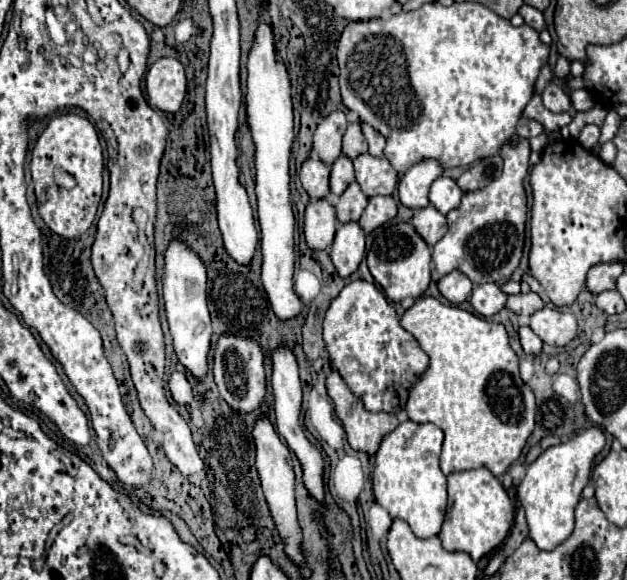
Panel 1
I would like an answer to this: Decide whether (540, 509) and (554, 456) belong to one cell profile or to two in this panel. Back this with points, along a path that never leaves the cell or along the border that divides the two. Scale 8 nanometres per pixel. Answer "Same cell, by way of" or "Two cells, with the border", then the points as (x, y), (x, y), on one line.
Same cell, by way of (546, 456)

